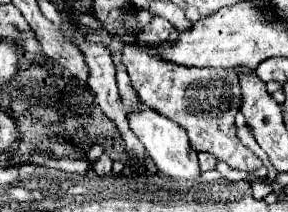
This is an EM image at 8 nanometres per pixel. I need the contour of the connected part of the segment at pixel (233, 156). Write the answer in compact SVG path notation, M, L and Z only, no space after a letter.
M138 43L124 47L122 61L128 67L132 87L142 97L142 101L182 125L198 153L212 153L218 161L228 163L232 169L248 173L262 167L262 161L236 137L236 113L242 107L240 79L236 71L174 65L170 61L148 55L146 49L142 49Z

